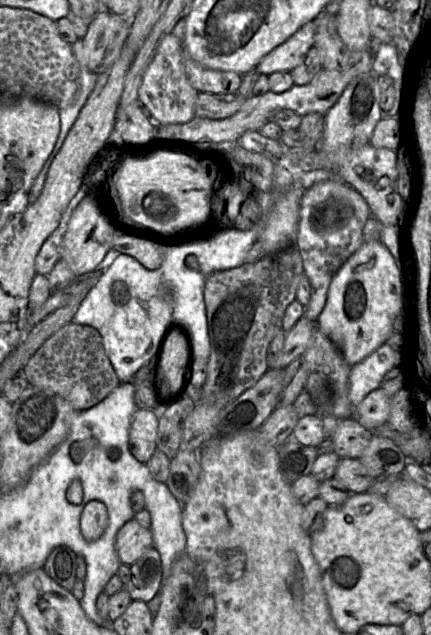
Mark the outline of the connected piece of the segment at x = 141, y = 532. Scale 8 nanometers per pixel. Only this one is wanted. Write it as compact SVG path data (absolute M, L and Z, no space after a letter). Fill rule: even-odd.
M132 518L118 530L115 546L121 564L130 566L153 547L151 529Z

